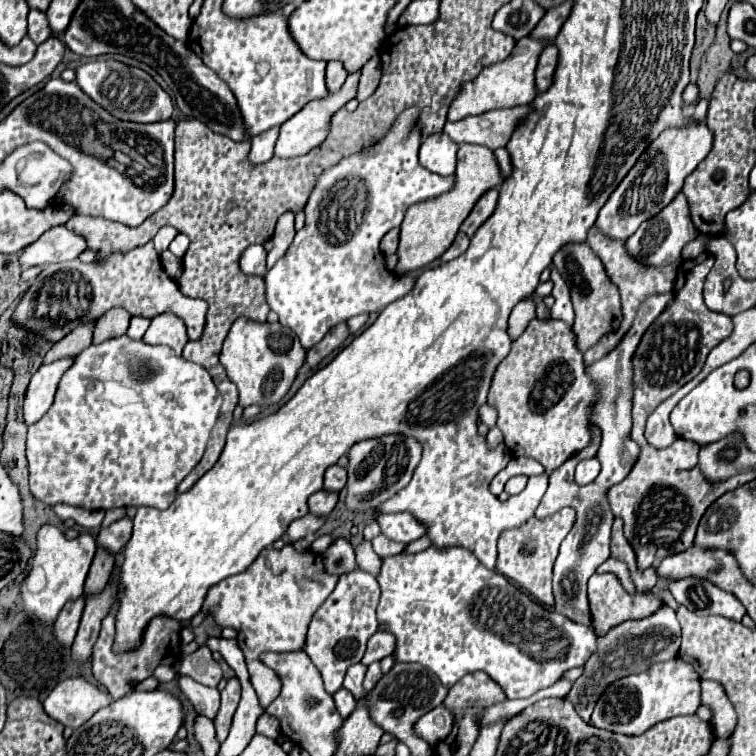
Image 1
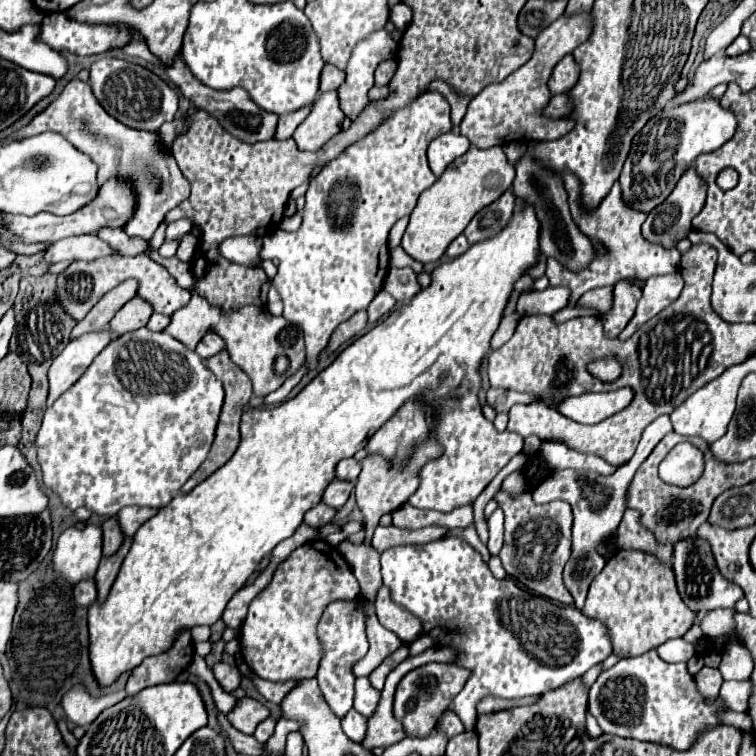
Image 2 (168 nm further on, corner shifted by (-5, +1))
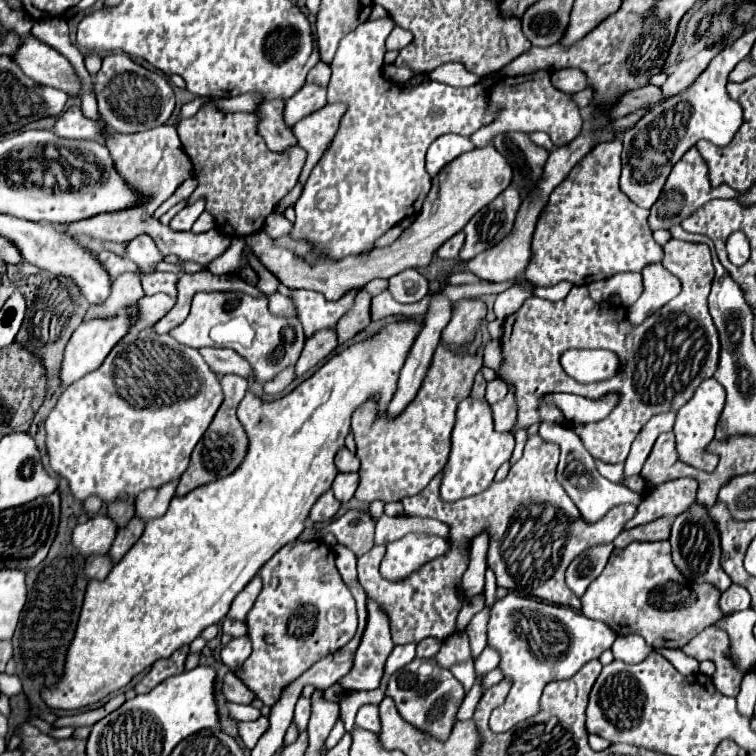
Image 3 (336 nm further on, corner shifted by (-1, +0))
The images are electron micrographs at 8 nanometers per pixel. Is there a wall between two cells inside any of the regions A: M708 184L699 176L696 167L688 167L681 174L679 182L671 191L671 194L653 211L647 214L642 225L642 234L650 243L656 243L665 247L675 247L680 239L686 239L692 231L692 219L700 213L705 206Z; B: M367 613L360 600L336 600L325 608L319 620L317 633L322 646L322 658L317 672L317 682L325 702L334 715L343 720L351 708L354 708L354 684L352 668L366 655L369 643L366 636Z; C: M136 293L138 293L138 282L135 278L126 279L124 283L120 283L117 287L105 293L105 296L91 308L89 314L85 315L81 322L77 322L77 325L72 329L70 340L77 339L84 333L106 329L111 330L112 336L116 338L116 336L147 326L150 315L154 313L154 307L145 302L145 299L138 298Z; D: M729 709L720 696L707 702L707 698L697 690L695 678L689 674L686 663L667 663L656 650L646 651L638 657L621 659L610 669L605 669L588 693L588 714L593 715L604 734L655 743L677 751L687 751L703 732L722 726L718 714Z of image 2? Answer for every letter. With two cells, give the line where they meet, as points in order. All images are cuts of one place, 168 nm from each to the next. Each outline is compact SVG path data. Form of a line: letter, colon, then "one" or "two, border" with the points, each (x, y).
A: one
B: one
C: two, border (135, 296), (129, 299), (114, 314), (108, 323), (108, 328)
D: one

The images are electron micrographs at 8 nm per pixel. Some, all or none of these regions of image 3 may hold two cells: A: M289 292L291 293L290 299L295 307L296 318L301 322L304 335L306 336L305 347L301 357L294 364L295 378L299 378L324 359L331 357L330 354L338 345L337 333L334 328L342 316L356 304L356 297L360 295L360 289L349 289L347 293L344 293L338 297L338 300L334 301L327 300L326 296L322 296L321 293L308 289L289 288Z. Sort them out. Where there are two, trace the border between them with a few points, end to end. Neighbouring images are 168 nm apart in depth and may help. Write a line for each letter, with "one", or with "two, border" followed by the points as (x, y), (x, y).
A: two, border (333, 329), (325, 328), (319, 330), (306, 339)

